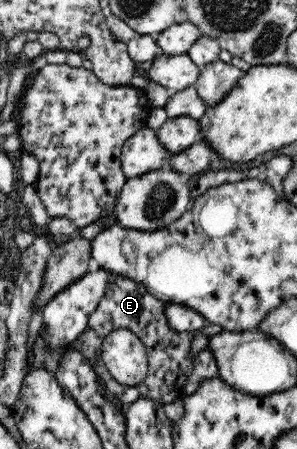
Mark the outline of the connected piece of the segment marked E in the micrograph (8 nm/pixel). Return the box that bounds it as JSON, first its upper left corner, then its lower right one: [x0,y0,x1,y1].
[80,275,193,405]

